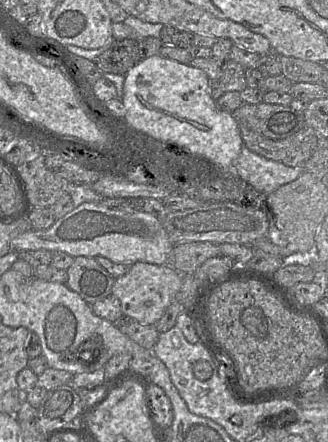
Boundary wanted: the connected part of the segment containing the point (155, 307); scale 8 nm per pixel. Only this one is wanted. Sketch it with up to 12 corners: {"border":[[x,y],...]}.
{"border":[[169,263],[115,278],[122,313],[155,325],[183,283]]}

